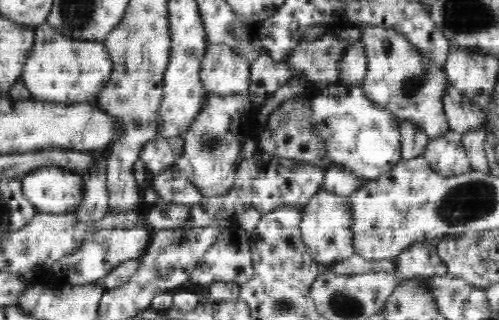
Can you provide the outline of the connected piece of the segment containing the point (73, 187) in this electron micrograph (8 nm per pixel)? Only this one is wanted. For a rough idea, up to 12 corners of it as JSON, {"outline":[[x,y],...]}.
{"outline":[[62,166],[21,179],[39,212],[76,213],[86,180]]}

